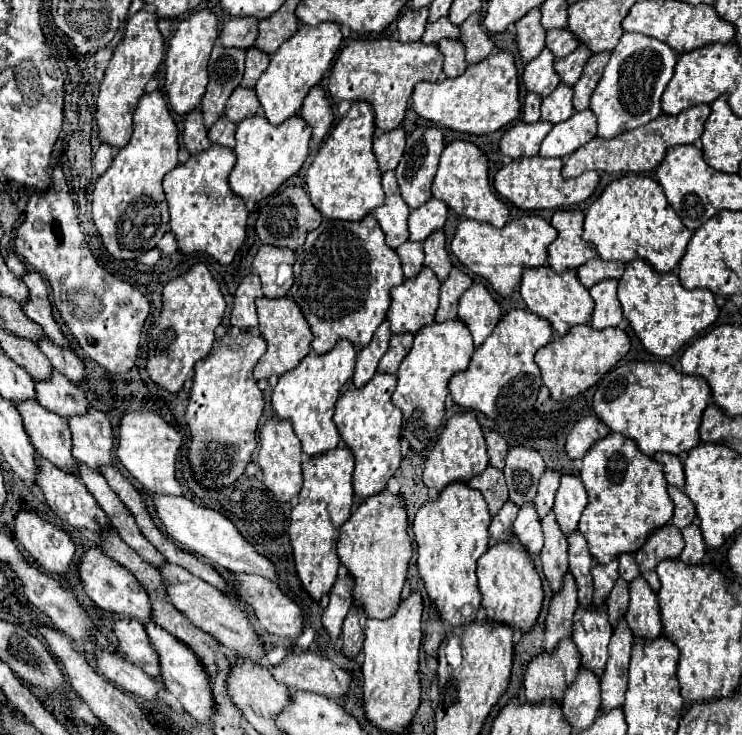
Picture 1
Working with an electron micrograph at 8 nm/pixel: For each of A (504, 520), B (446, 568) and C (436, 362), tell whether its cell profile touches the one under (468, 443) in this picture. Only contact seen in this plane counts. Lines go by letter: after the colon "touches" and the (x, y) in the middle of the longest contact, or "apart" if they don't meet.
A: apart
B: touches (451, 482)
C: touches (437, 434)

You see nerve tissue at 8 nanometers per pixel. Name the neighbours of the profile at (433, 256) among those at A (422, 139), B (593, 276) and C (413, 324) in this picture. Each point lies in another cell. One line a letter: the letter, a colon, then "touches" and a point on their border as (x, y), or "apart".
A: apart
B: apart
C: touches (433, 271)

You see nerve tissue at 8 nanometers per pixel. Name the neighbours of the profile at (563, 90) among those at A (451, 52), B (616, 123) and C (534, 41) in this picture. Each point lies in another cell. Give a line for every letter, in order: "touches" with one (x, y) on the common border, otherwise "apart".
A: apart
B: apart
C: apart

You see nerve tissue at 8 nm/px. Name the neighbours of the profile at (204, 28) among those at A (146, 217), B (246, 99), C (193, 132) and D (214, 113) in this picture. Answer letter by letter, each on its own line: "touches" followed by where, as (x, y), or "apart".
A: touches (166, 101)
B: apart
C: touches (191, 109)
D: touches (207, 73)

